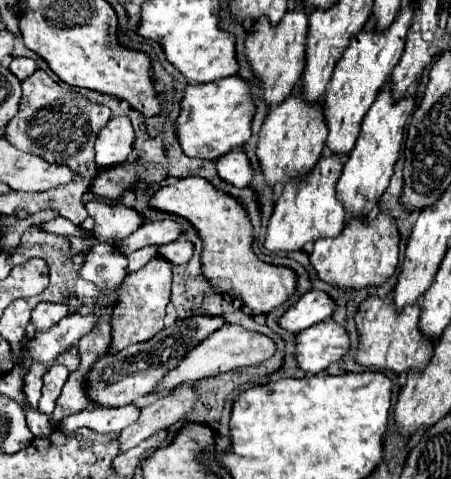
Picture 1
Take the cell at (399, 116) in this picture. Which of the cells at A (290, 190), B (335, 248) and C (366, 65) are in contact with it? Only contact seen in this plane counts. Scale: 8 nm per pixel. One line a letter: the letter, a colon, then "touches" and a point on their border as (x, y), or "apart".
A: touches (336, 191)
B: touches (357, 217)
C: touches (362, 119)

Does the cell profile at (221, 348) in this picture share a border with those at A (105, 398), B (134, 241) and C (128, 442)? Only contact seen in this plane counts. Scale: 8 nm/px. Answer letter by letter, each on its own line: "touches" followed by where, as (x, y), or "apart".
A: touches (185, 354)
B: apart
C: touches (175, 388)

